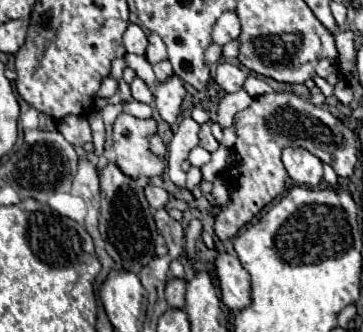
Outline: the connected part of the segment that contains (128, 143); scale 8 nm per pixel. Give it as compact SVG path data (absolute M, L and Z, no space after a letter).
M122 112L114 122L114 152L116 166L130 178L152 178L160 176L166 170L166 158L158 158L146 142L148 134L156 134L158 124L154 118L140 120Z

